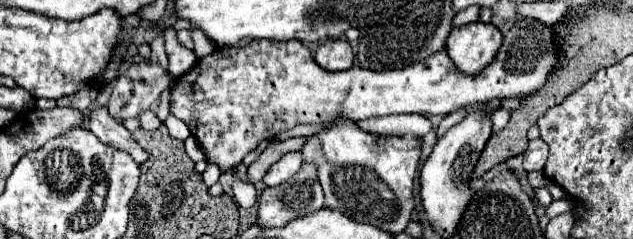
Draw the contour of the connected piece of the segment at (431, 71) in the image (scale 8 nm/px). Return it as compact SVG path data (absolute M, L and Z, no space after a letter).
M524 18L516 22L510 32L504 36L504 44L494 58L494 62L476 76L464 76L456 70L452 60L448 60L446 50L430 56L420 64L412 64L404 70L374 72L364 68L350 68L344 72L330 72L316 64L310 56L310 50L296 42L276 42L276 40L254 40L246 46L236 48L216 48L210 56L198 58L194 68L184 76L178 76L170 86L170 114L188 124L192 136L198 140L202 152L206 154L208 164L216 164L224 174L228 168L238 166L248 152L252 152L262 140L276 138L284 130L290 130L298 124L316 124L336 118L364 120L372 116L386 114L450 114L458 108L490 102L494 98L502 100L508 96L524 98L536 88L544 86L544 80L558 66L558 56L554 50L554 34L550 26L540 24L538 20Z

